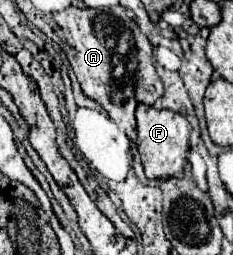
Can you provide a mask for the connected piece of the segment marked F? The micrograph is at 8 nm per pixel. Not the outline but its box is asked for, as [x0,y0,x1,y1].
[137,104,191,180]

